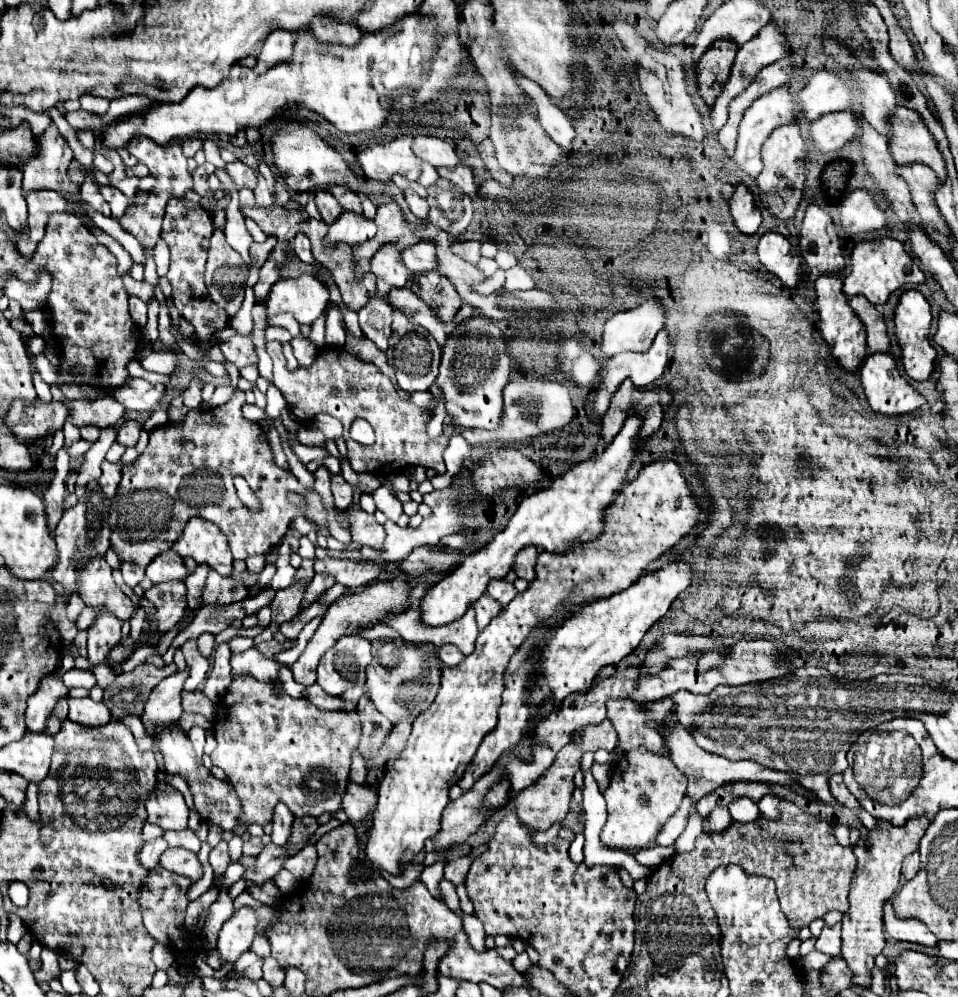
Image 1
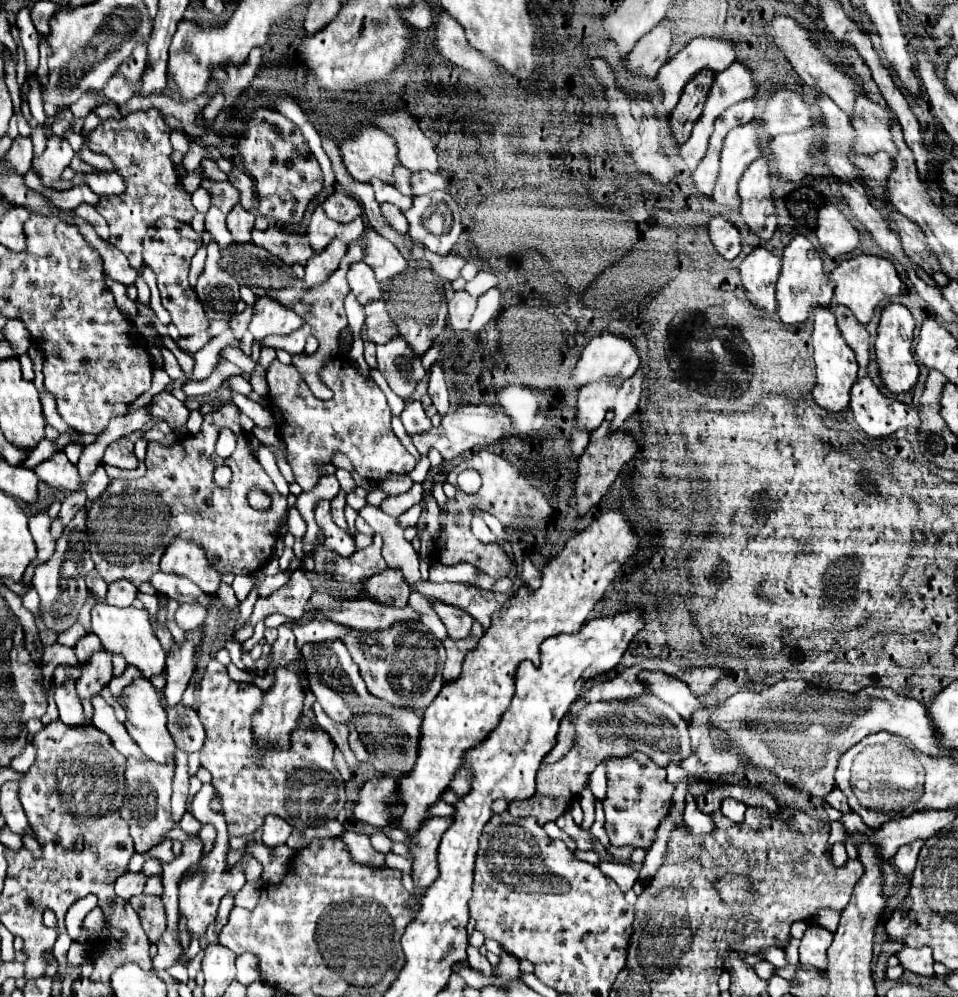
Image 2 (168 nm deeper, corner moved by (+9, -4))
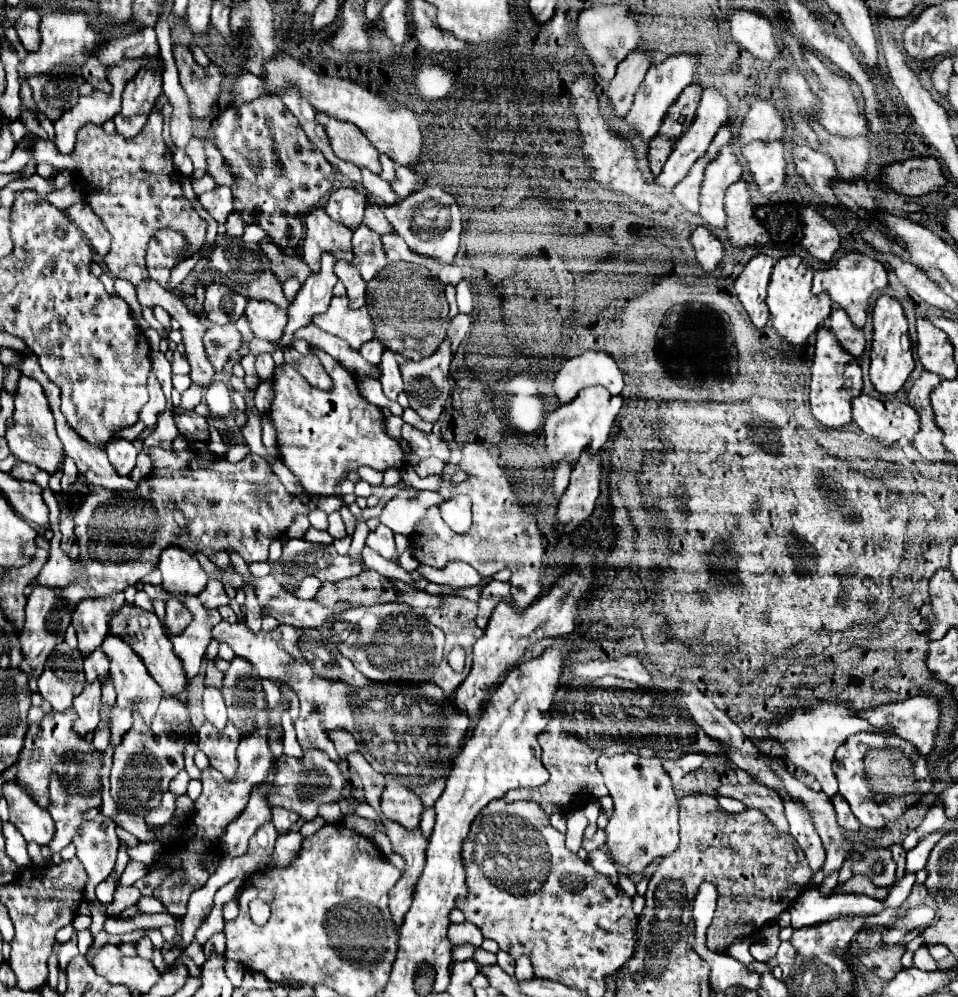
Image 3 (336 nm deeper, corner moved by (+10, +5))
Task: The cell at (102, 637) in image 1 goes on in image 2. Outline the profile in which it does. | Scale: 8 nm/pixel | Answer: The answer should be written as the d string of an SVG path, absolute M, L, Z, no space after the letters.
M98 649L90 655L86 663L80 665L82 675L76 683L78 697L80 699L90 699L94 693L102 689L112 679L112 653L108 649Z

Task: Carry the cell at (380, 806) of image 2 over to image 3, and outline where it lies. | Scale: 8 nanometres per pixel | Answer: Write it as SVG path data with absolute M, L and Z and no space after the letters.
M391 778L391 782L383 790L381 810L385 818L399 822L409 830L415 830L419 828L419 822L421 822L423 804L409 788L405 788L401 782Z

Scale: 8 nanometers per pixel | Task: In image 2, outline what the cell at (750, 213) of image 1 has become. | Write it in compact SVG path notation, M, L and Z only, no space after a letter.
M714 215L708 223L710 239L714 241L714 247L720 255L726 259L734 259L742 249L742 235L736 225L732 225L724 215Z

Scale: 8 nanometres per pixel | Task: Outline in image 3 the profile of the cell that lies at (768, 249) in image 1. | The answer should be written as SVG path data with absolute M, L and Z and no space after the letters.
M755 256L735 280L735 294L743 304L751 324L765 328L769 322L769 308L765 304L773 260L769 256Z

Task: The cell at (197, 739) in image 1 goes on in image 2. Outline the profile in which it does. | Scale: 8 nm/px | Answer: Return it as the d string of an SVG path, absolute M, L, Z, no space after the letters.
M178 749L176 751L176 775L174 775L174 793L172 793L172 819L180 821L180 817L184 815L184 805L188 799L188 755L186 751Z

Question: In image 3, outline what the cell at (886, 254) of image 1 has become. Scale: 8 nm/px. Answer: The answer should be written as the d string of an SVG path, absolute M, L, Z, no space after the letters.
M859 252L845 254L843 258L837 260L835 266L831 266L827 270L817 270L815 278L813 278L813 294L825 292L835 306L839 306L847 312L847 316L851 318L851 322L857 328L865 326L867 304L869 304L871 294L881 292L885 288L887 288L887 270L883 268L883 264L877 262L875 258L859 254Z

